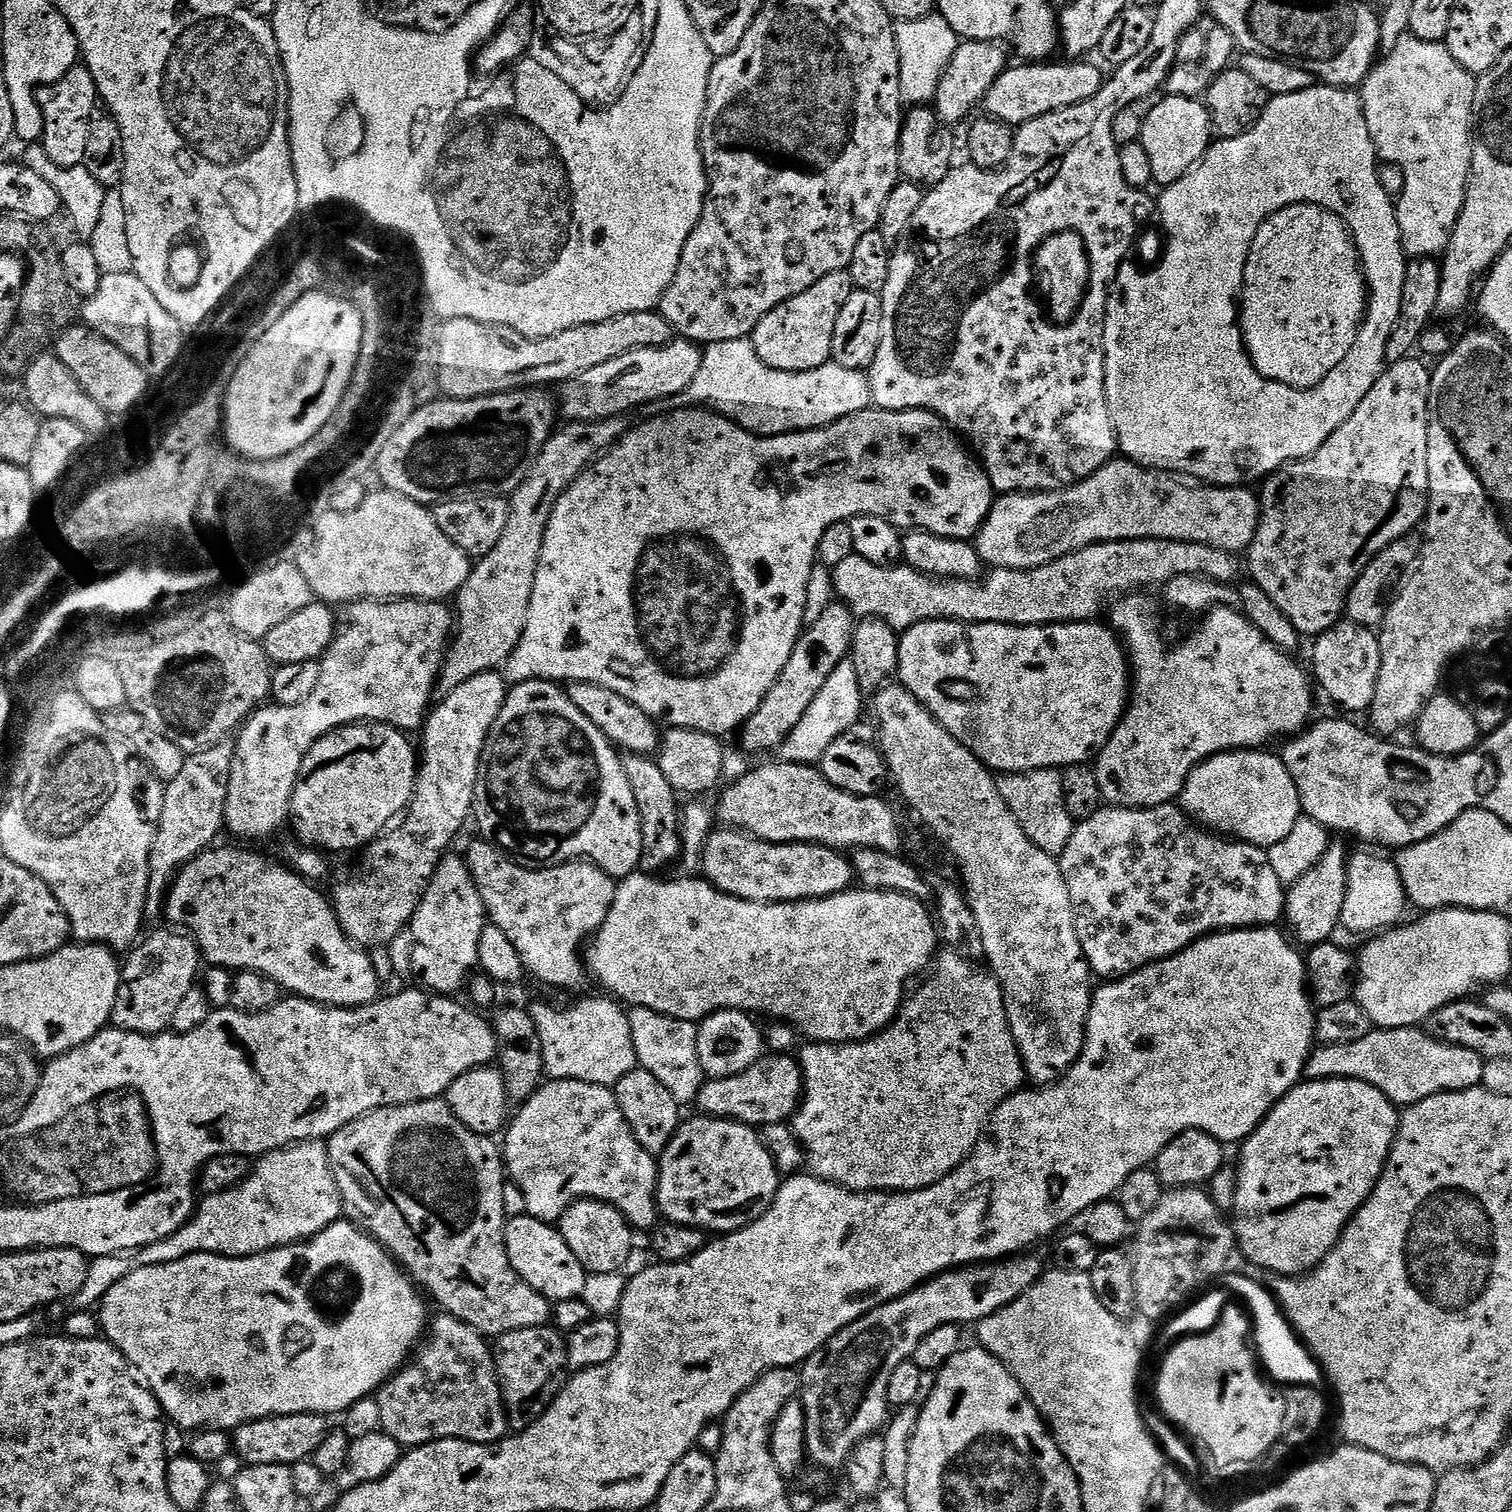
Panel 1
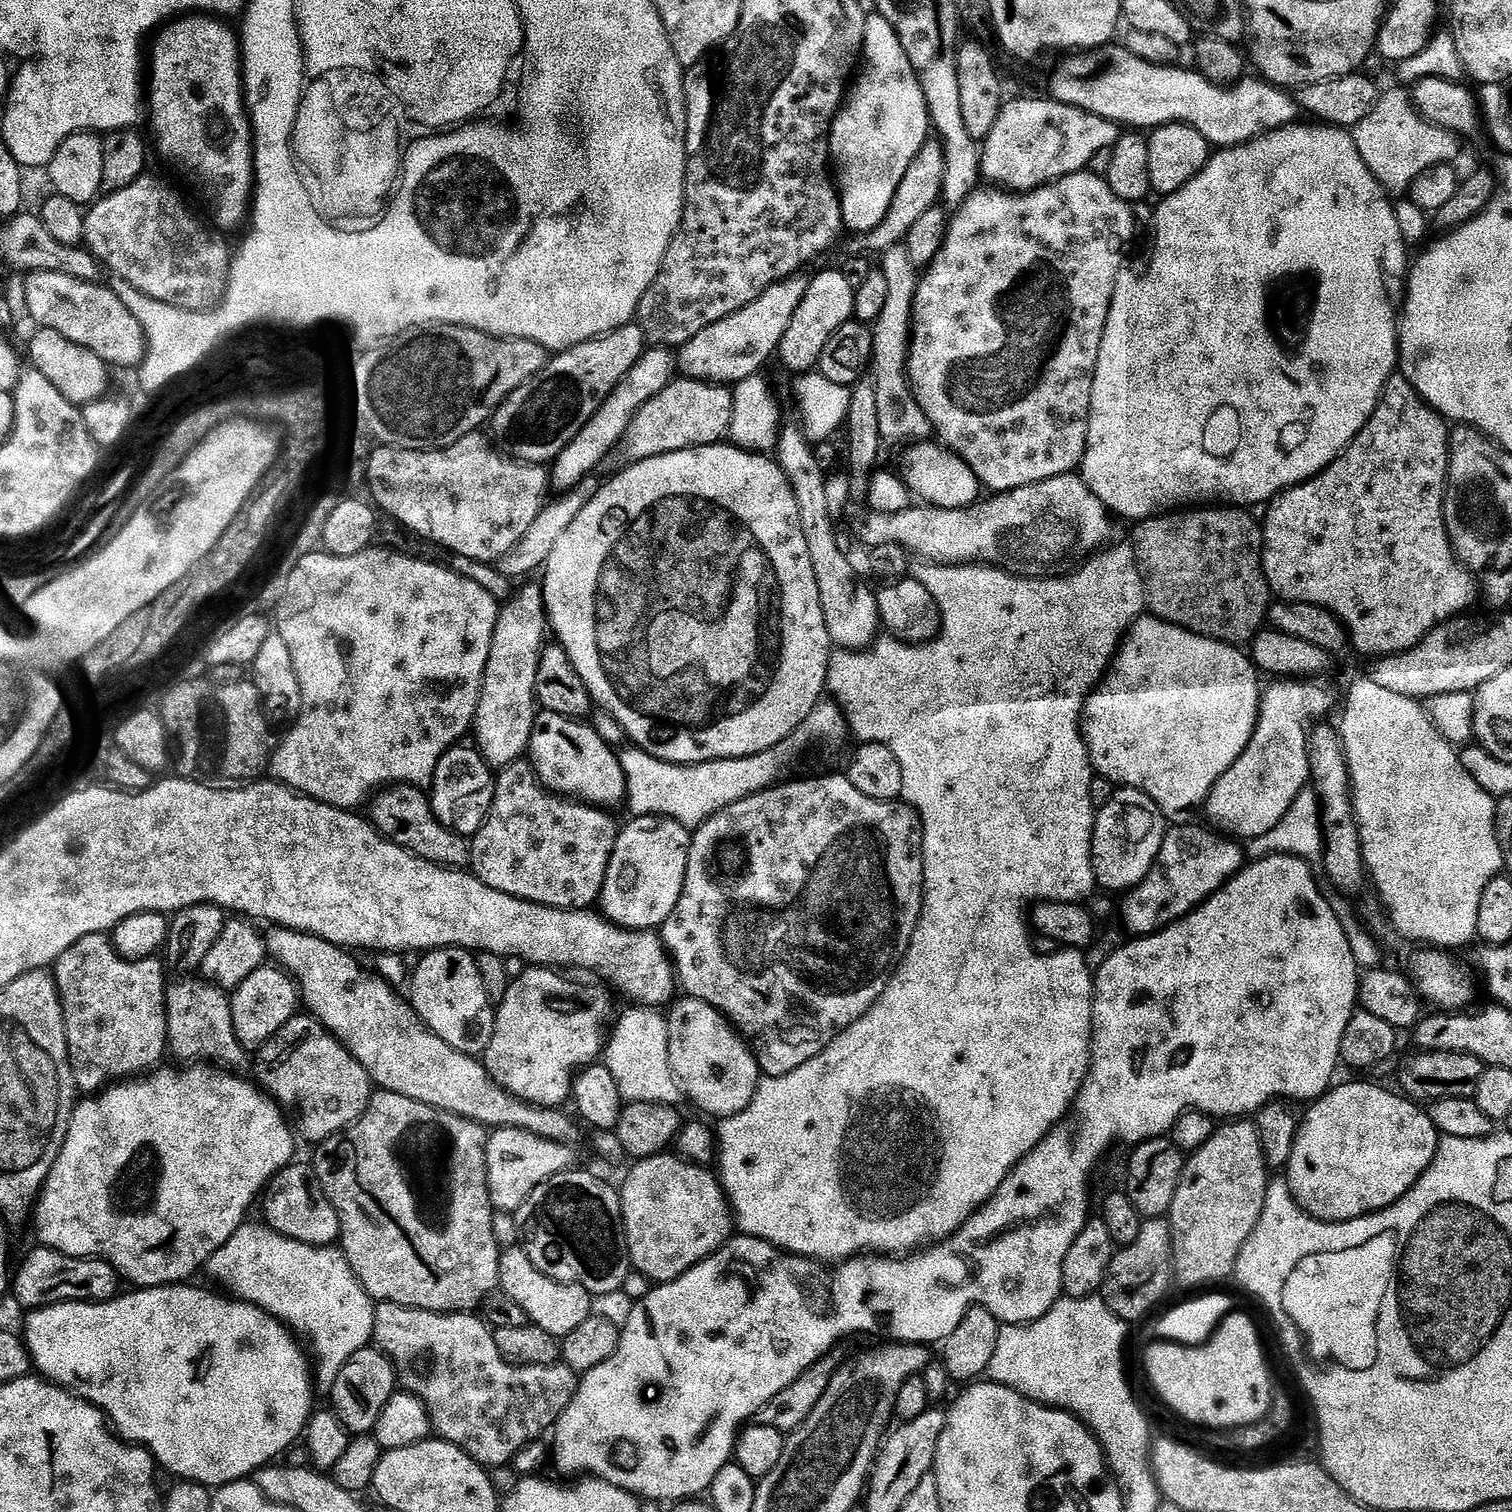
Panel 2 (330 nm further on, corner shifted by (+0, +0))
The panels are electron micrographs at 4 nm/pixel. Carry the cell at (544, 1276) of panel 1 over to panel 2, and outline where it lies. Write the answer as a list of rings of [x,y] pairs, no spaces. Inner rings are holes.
[[[505,1247],[500,1254],[500,1282],[499,1291],[505,1292],[533,1325],[541,1327],[548,1335],[563,1338],[570,1334],[570,1330],[582,1326],[586,1318],[592,1315],[593,1295],[585,1288],[576,1284],[560,1284],[542,1274],[530,1262],[523,1247]]]

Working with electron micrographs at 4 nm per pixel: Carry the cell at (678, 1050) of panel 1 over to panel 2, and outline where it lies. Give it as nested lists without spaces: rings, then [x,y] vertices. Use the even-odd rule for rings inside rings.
[[[644,1005],[628,1008],[607,1037],[602,1062],[610,1070],[625,1103],[661,1103],[665,1099],[665,1084],[670,1080],[666,1019],[661,1011]]]

